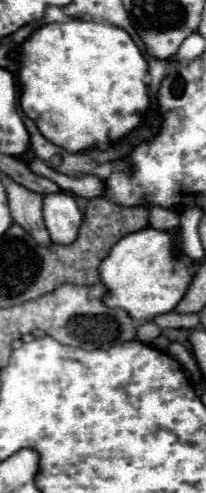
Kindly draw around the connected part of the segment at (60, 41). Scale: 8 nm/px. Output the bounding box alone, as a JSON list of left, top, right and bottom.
[20,20,150,154]

